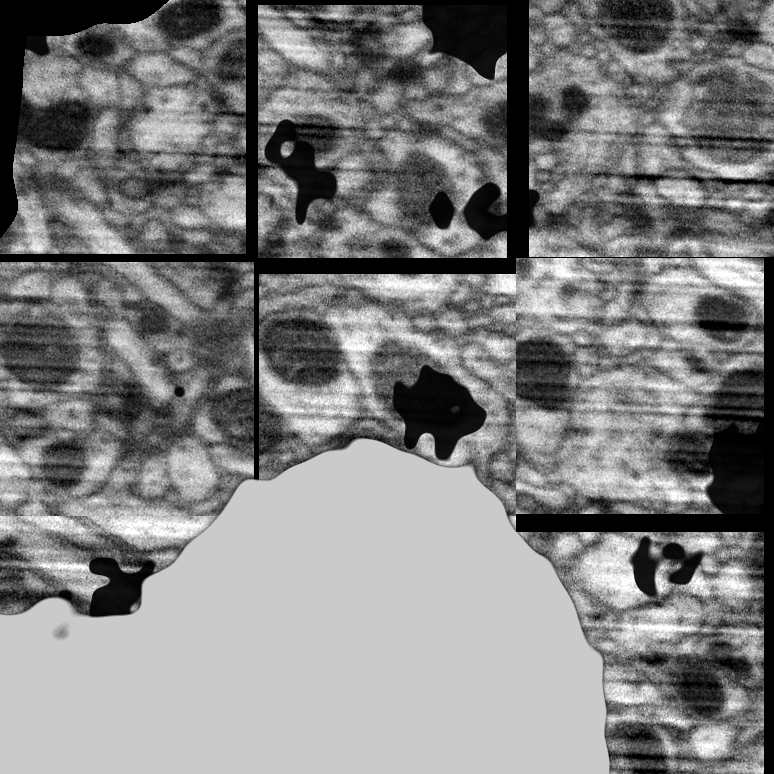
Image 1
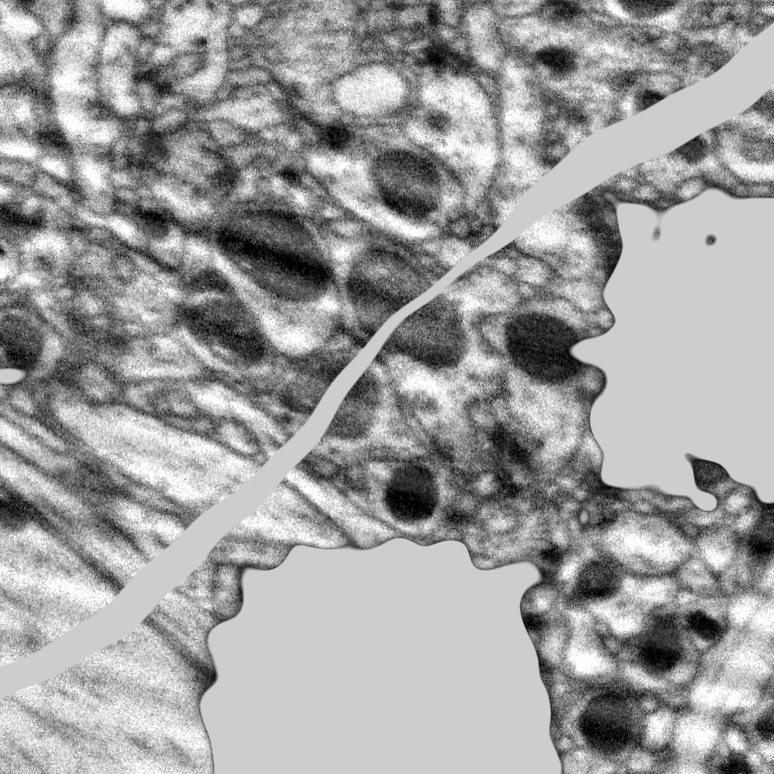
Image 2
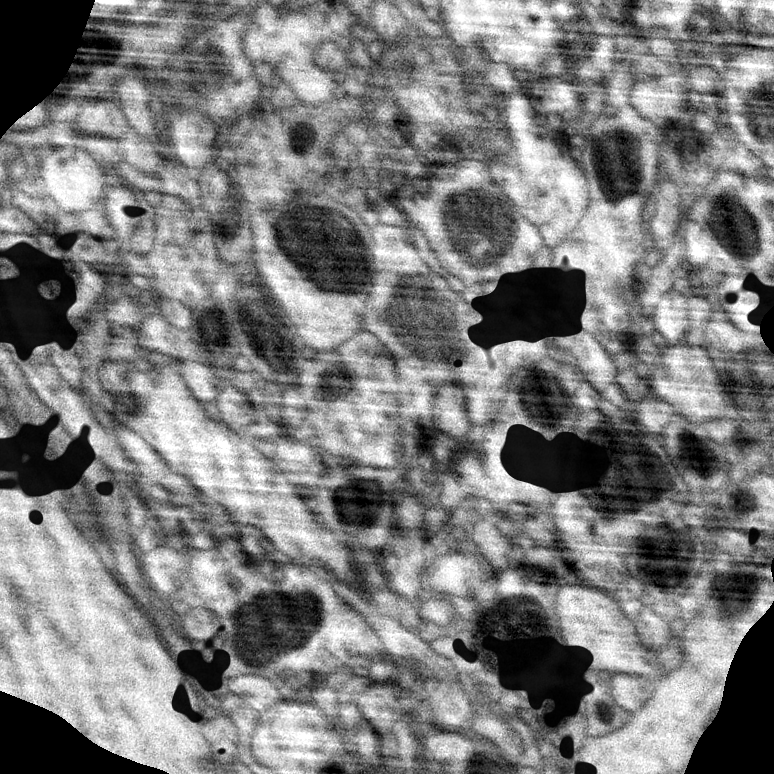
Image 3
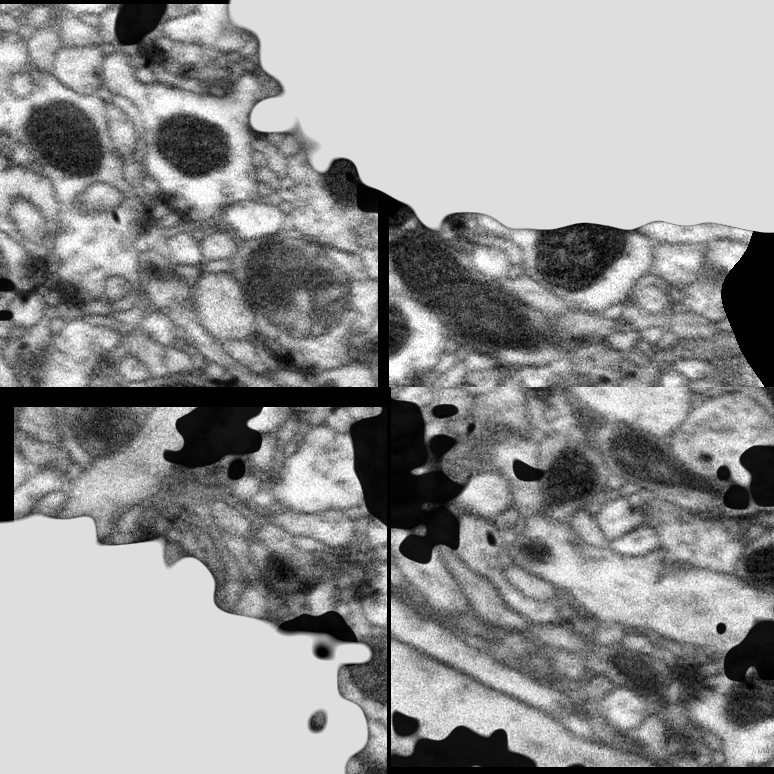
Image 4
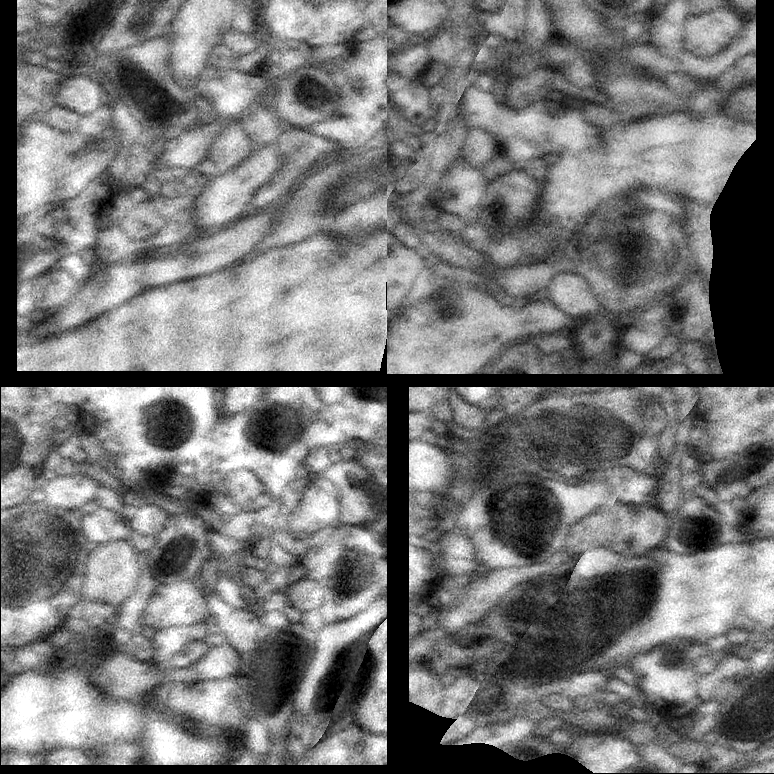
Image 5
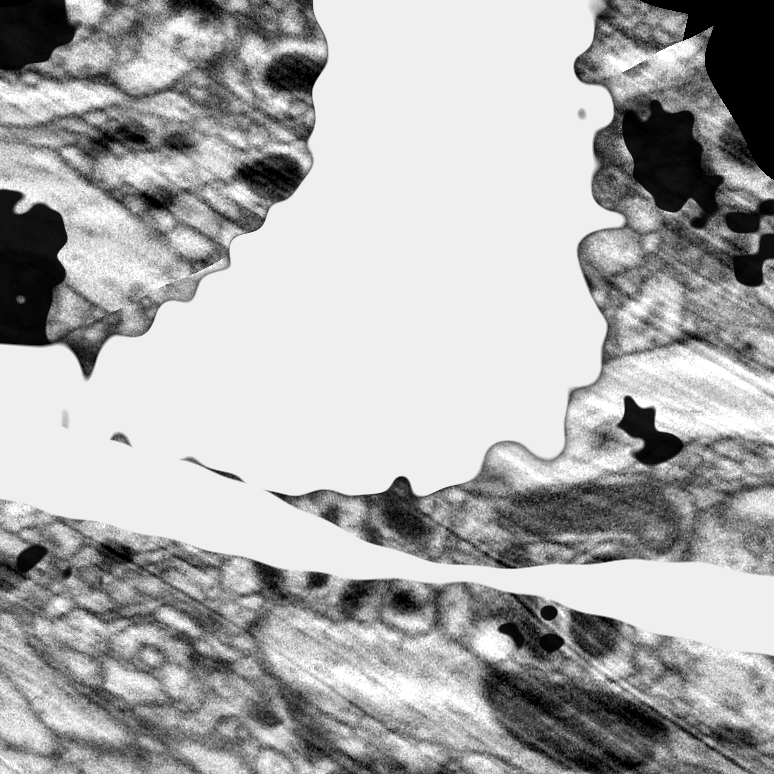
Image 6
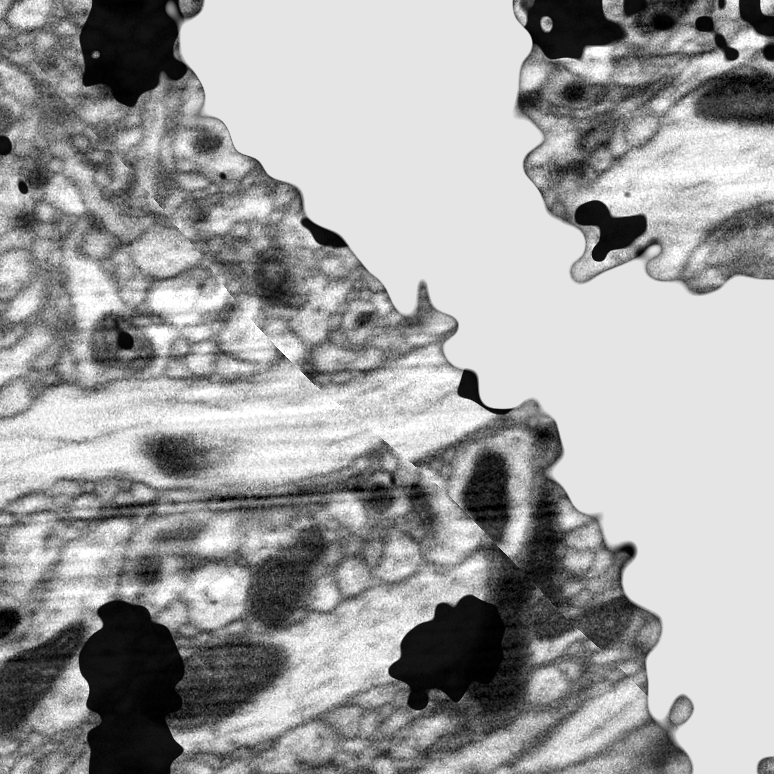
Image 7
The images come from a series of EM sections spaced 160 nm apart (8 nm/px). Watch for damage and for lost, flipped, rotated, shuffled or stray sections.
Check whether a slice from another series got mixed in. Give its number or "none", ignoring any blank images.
none

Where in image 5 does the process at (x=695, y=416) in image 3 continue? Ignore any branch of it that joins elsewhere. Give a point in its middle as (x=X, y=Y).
(x=110, y=573)

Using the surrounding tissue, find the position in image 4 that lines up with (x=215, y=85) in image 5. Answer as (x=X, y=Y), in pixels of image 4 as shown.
(x=476, y=498)

